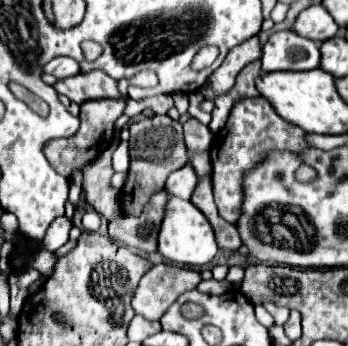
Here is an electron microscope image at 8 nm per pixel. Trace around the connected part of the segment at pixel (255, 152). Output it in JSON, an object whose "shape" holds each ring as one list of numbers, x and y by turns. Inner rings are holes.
{"shape":[[263,96,239,100,231,110,225,128,215,134,209,150,211,164,213,164,213,194,215,194,215,204,219,208,219,214,231,224,239,220,245,172,265,162,271,150,289,150,293,154,301,154,307,148,311,148,311,144,307,142,307,132,283,120,269,104,269,100,265,100]]}

